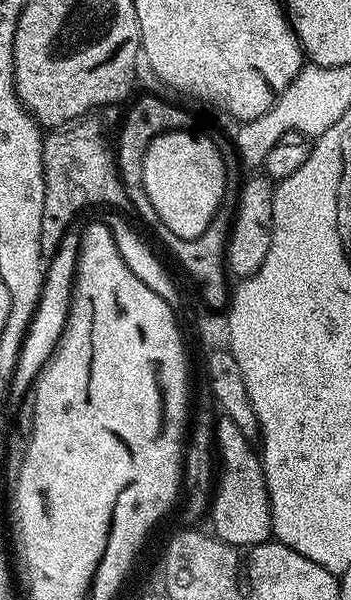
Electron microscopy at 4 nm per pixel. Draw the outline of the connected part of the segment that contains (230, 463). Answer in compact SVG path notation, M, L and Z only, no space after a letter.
M220 416L215 423L215 452L217 454L217 480L211 495L209 506L210 532L227 545L250 547L263 545L272 540L271 532L271 500L267 494L267 480L263 474L263 462L252 442L241 435L240 429L233 424L233 419Z

